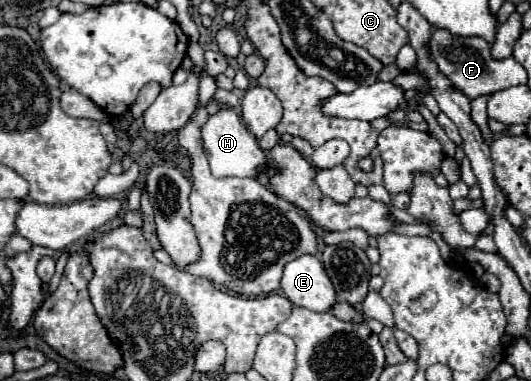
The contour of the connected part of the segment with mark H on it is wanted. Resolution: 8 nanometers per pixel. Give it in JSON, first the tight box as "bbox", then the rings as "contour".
{"bbox":[201,108,267,178],"contour":[[[221,108],[219,112],[211,114],[205,126],[201,126],[203,150],[209,158],[211,172],[215,178],[239,176],[239,178],[253,178],[259,174],[259,166],[267,164],[267,152],[263,152],[253,134],[247,132],[241,118],[231,108]]]}

